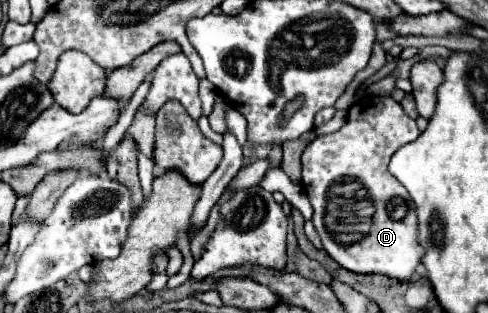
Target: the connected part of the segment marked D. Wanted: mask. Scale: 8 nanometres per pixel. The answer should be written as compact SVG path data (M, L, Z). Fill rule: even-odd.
M372 96L354 102L344 126L332 134L316 136L302 152L302 186L312 202L312 222L320 234L324 250L346 270L358 274L384 274L408 282L422 262L424 250L416 240L416 206L408 190L388 172L390 156L420 134L416 122L390 96Z

